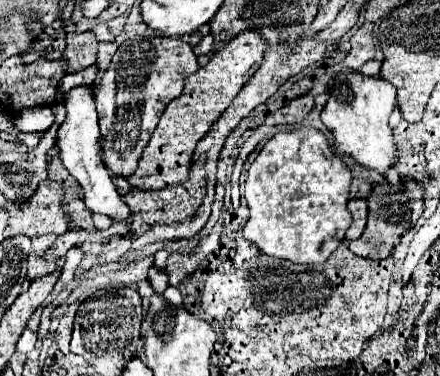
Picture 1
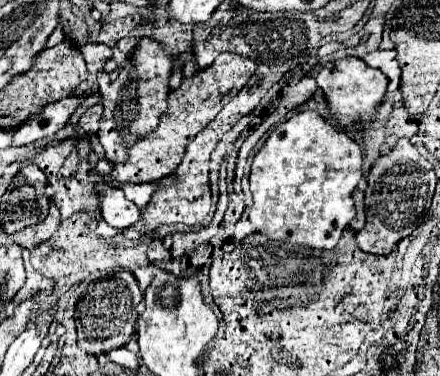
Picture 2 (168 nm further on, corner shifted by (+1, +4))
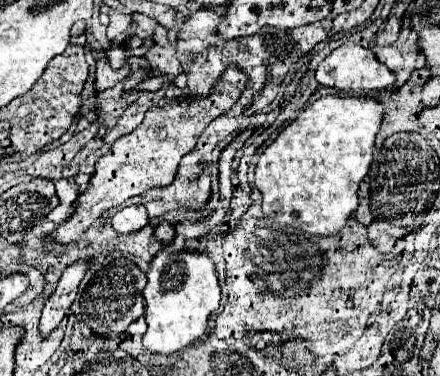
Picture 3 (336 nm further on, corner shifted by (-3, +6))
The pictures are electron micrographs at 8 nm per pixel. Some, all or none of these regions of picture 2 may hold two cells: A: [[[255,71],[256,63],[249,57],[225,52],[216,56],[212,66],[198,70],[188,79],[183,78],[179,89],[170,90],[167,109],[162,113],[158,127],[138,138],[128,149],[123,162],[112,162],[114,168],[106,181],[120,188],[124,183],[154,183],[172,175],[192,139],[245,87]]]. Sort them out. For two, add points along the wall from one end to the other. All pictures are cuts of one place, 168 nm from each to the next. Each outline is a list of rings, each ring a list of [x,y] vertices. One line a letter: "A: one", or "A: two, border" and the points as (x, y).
A: one

